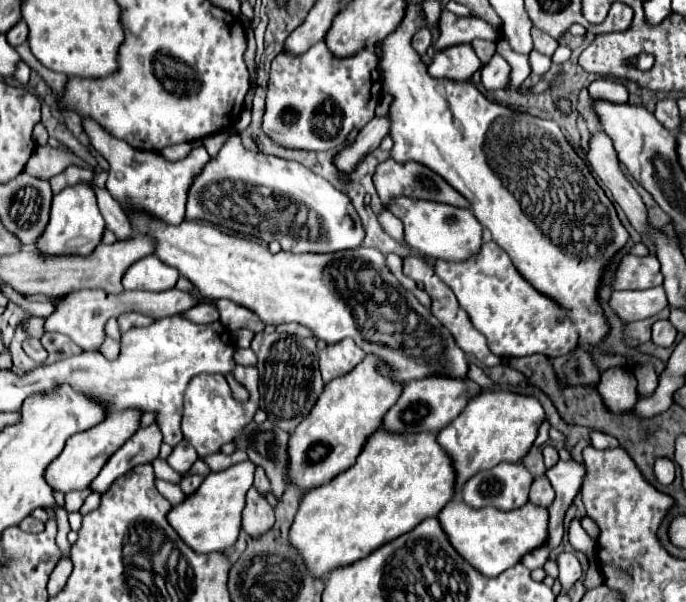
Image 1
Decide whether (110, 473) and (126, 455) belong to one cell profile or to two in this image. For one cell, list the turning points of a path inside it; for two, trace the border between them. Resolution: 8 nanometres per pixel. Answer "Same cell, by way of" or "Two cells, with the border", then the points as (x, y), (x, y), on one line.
Same cell, by way of (116, 460)

